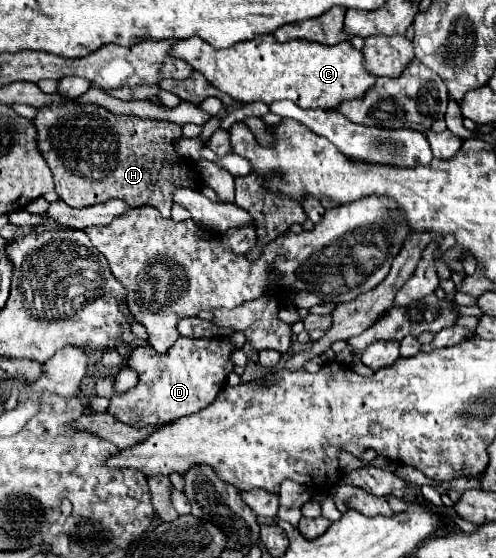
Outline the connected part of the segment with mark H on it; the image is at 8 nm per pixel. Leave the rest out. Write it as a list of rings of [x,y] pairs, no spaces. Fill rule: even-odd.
[[[66,101],[66,103],[52,103],[46,107],[40,107],[34,119],[34,125],[38,129],[40,151],[54,173],[56,193],[70,207],[88,207],[88,205],[104,203],[110,199],[122,199],[130,207],[152,205],[164,217],[170,217],[172,193],[174,193],[172,189],[200,187],[200,179],[196,179],[194,167],[190,169],[190,165],[186,165],[182,157],[178,157],[178,153],[174,151],[174,141],[182,137],[182,127],[176,123],[112,115],[110,111],[98,105],[82,105],[82,103]]]

